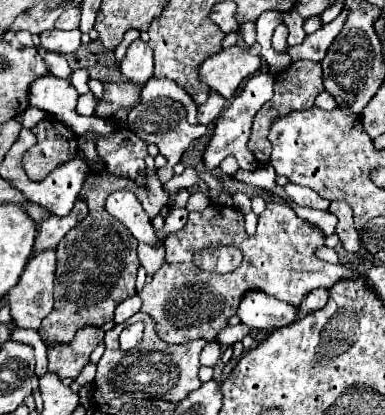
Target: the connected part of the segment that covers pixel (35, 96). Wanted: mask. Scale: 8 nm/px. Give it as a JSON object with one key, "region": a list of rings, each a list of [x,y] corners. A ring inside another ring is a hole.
{"region":[[[53,75],[37,79],[29,91],[29,103],[33,107],[57,115],[57,119],[63,121],[75,133],[83,133],[87,131],[87,127],[91,127],[91,131],[95,131],[97,135],[107,135],[115,129],[115,125],[107,119],[77,115],[75,113],[77,97],[79,93],[75,91],[69,79],[59,79]]]}

